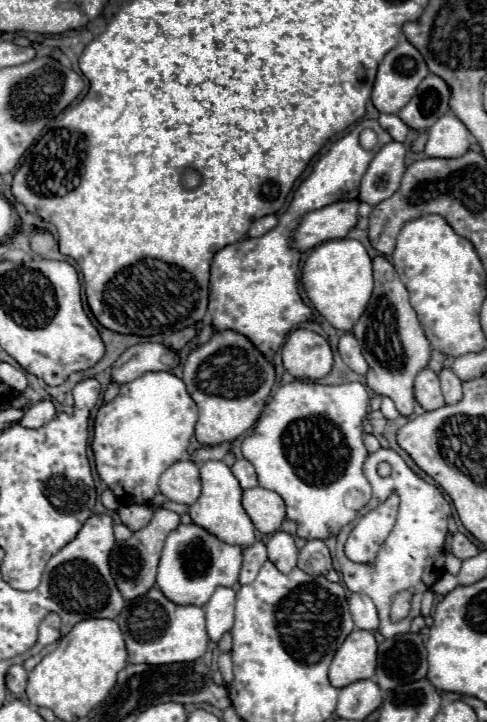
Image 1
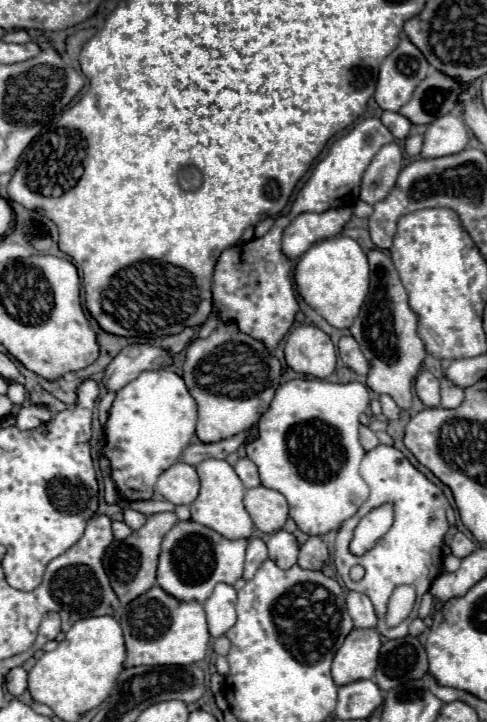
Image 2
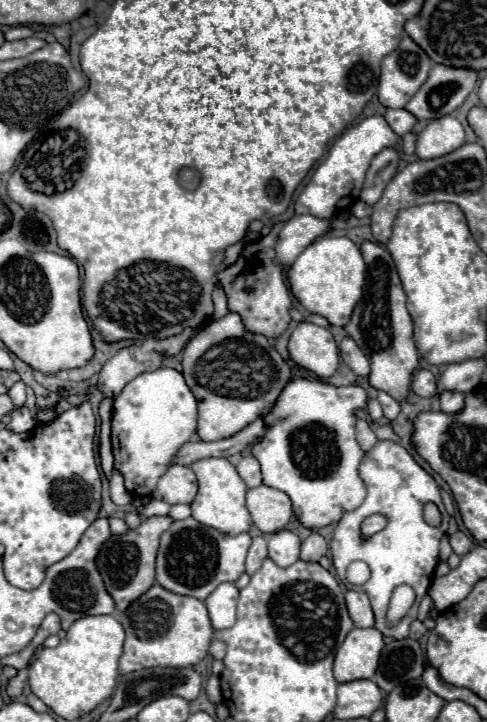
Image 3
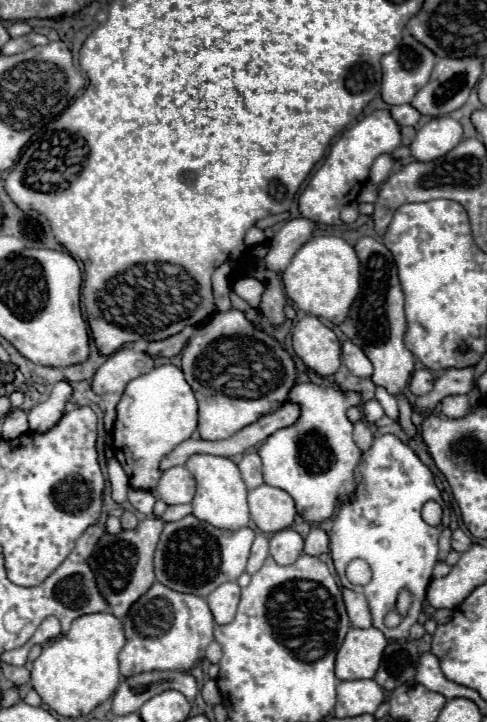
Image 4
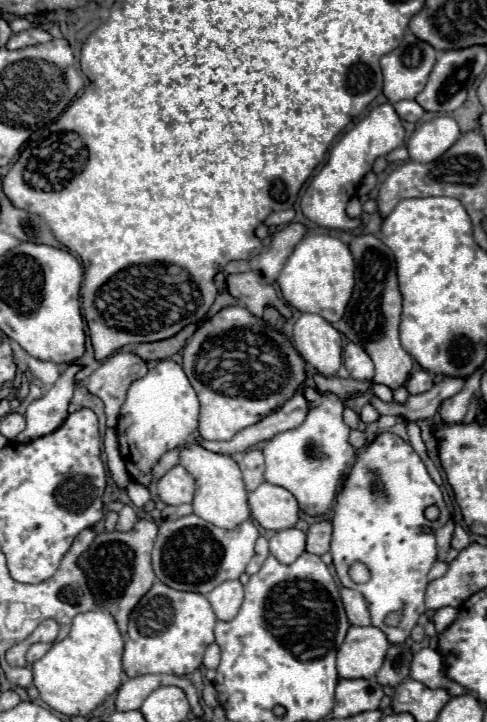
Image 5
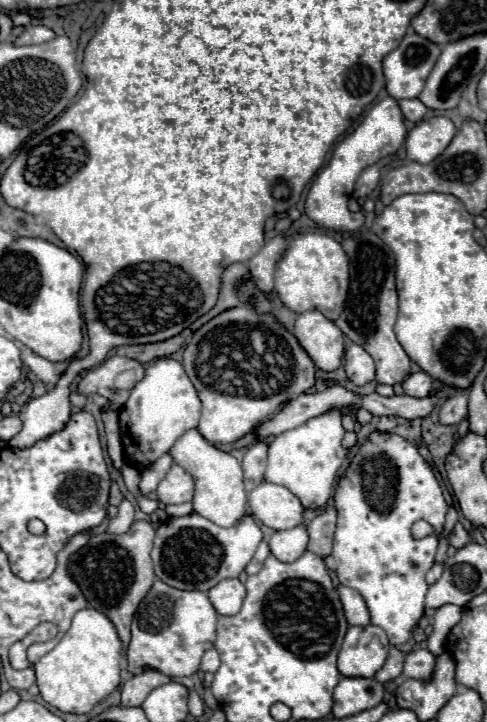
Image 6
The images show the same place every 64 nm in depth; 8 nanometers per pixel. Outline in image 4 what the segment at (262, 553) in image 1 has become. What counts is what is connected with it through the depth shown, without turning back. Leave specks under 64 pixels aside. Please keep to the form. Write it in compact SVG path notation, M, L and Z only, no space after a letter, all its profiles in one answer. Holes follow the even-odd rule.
M260 534L260 536L256 536L256 540L252 544L252 552L250 552L250 558L248 558L246 572L254 574L256 570L260 570L266 558L268 558L268 538Z

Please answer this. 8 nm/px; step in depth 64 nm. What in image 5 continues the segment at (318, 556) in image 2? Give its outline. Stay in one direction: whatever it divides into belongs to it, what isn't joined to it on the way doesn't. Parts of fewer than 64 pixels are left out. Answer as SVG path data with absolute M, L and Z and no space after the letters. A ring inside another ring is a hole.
M322 520L322 522L316 522L308 528L308 534L306 534L306 550L316 554L316 556L322 556L330 550L330 534L332 534L332 524Z

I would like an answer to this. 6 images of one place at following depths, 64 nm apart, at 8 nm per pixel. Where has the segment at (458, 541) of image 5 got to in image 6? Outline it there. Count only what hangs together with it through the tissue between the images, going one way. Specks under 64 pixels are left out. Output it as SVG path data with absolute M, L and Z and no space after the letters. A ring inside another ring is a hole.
M456 522L454 530L452 530L452 534L450 534L450 546L454 546L454 548L462 548L462 546L468 544L468 542L470 542L470 534L462 528L460 522Z

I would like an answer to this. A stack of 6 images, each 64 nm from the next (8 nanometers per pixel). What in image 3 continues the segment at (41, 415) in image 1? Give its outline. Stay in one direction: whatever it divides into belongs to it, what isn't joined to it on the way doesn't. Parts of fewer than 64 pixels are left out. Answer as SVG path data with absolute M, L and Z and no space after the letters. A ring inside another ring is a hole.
M26 406L12 410L10 424L8 424L8 428L12 432L30 432L36 426L38 426L38 420L36 420L36 412L34 410L30 410Z

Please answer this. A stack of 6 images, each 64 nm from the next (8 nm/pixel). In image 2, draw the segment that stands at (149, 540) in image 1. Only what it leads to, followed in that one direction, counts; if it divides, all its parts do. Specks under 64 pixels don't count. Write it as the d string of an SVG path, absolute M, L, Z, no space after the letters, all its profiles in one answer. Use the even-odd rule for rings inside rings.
M160 512L160 514L152 514L148 516L146 524L138 530L132 532L126 540L114 540L110 544L110 548L106 550L104 556L104 568L108 572L110 584L116 592L116 596L120 598L122 604L132 602L134 598L138 598L140 594L148 592L154 582L156 582L156 564L158 564L158 556L160 556L160 544L162 538L166 536L166 532L178 522L174 512Z

